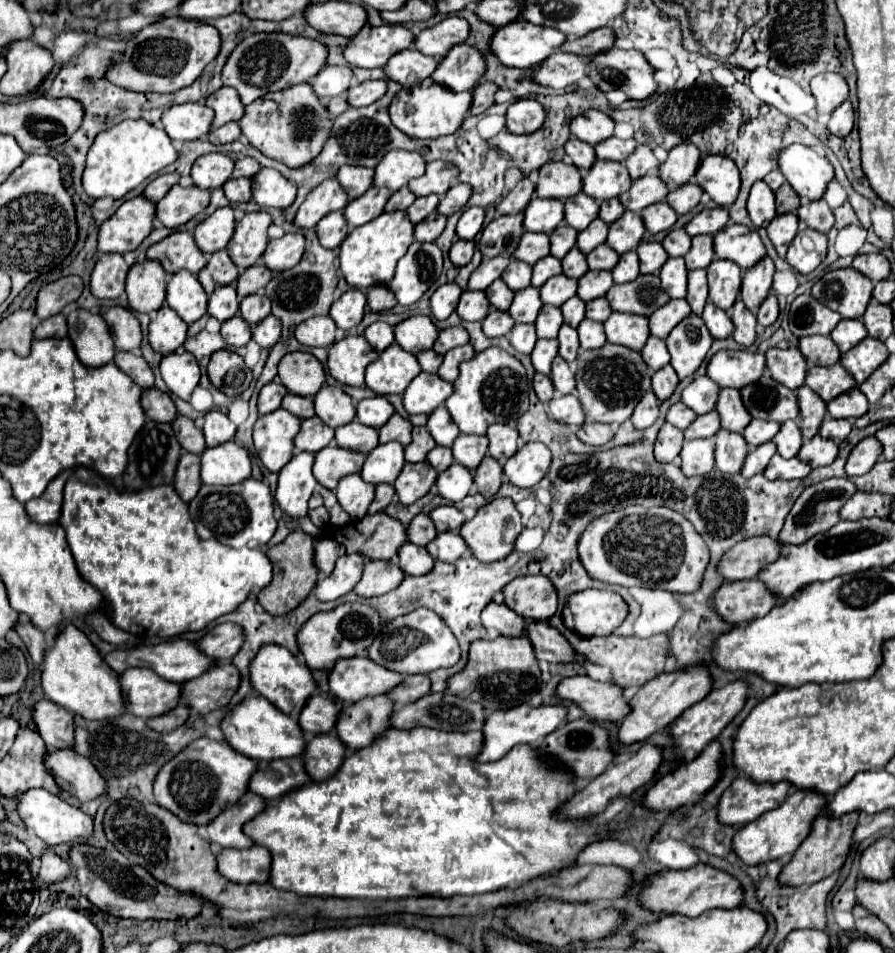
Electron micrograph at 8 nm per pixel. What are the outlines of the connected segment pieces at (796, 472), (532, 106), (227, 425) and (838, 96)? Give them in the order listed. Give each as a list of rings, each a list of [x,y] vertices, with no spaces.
[[[774,454],[772,456],[772,462],[766,466],[766,470],[762,472],[768,480],[778,480],[778,478],[804,478],[812,468],[804,462],[800,462],[798,458],[792,458],[792,460],[786,460],[782,458],[780,454]]]
[[[520,98],[508,106],[506,128],[512,134],[530,134],[544,124],[544,108],[532,98]]]
[[[210,410],[206,416],[204,416],[204,438],[206,438],[206,446],[212,448],[212,446],[218,446],[222,442],[228,442],[234,438],[234,432],[236,432],[236,426],[228,420],[226,414],[222,414],[220,410]]]
[[[840,74],[814,76],[810,88],[812,96],[816,98],[816,110],[820,116],[832,114],[848,98],[848,84],[844,78],[840,78]]]

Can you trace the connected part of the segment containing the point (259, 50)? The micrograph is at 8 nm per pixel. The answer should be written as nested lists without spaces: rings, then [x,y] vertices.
[[[256,32],[256,34],[246,36],[232,50],[222,70],[222,82],[224,86],[236,88],[236,92],[240,94],[240,100],[244,102],[244,106],[248,106],[254,100],[262,98],[264,94],[308,82],[308,78],[320,72],[326,60],[326,54],[328,54],[326,46],[312,38],[308,40],[308,38],[296,38],[290,34]]]

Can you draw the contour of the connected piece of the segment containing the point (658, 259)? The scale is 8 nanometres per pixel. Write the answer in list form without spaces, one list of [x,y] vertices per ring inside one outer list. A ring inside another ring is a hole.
[[[642,242],[636,250],[640,258],[640,274],[654,274],[668,260],[666,250],[660,242]]]

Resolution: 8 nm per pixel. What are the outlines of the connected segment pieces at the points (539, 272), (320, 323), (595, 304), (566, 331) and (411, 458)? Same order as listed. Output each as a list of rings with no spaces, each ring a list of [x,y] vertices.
[[[546,256],[540,262],[536,262],[532,266],[532,286],[542,286],[550,276],[556,276],[562,272],[560,260],[556,260],[554,256]]]
[[[316,316],[316,318],[308,318],[304,322],[300,322],[300,326],[296,326],[294,336],[300,344],[306,346],[330,346],[334,342],[336,336],[336,324],[332,322],[330,316]]]
[[[596,298],[592,302],[586,302],[586,306],[588,306],[586,318],[596,320],[596,322],[604,322],[612,314],[612,308],[610,308],[610,304],[608,304],[606,298]]]
[[[568,324],[560,326],[560,334],[558,334],[558,342],[560,342],[560,348],[558,348],[558,354],[566,360],[566,362],[572,362],[578,354],[578,332],[574,328],[570,328]]]
[[[414,426],[412,442],[404,448],[406,462],[422,462],[422,460],[426,460],[426,454],[434,446],[436,446],[436,442],[432,442],[432,436],[428,434],[428,430],[424,426]]]

